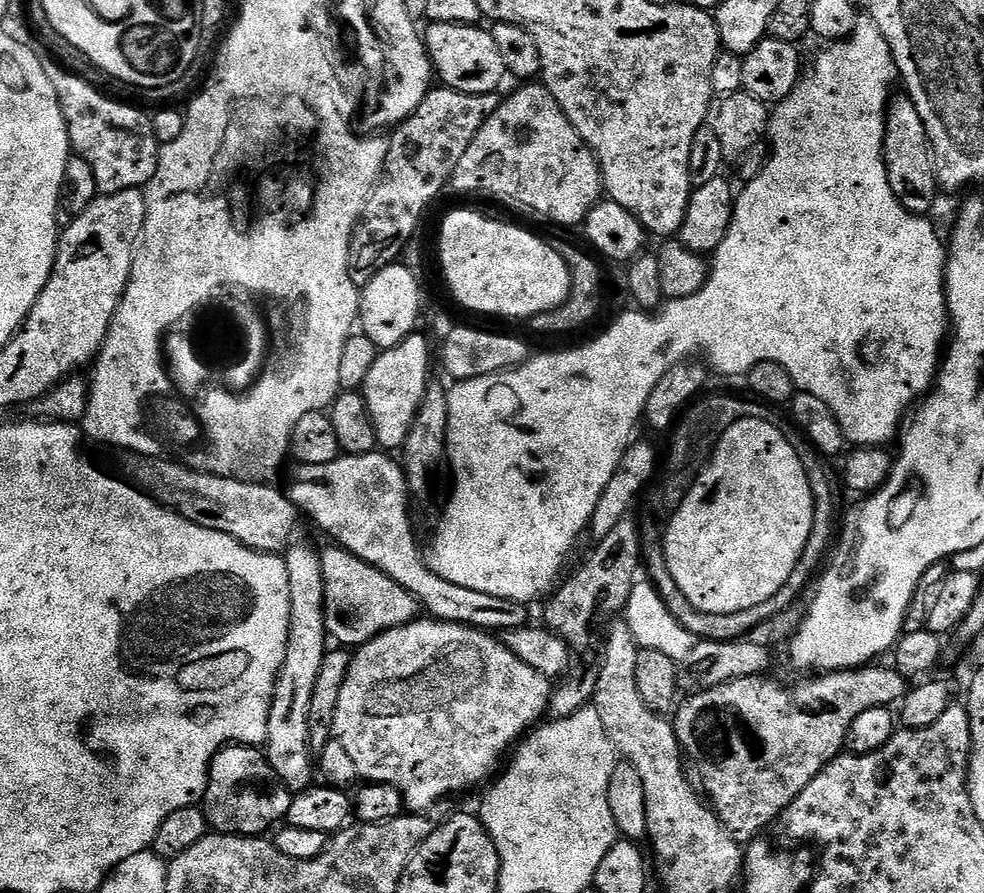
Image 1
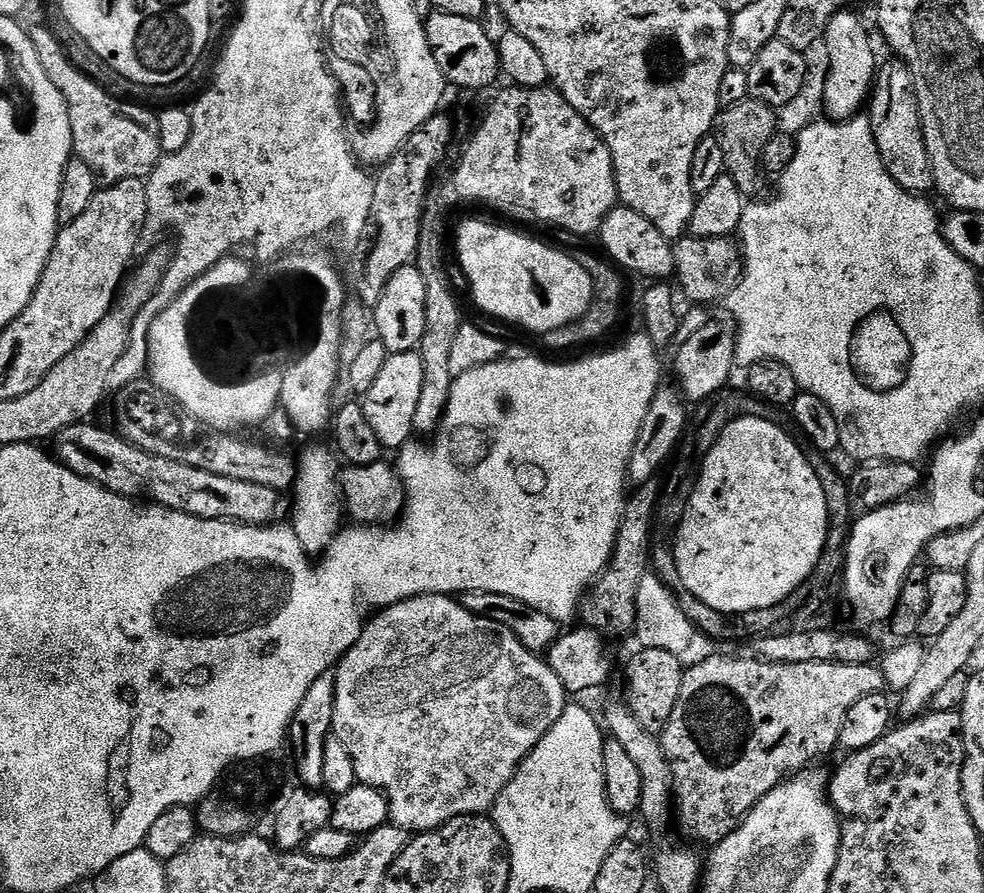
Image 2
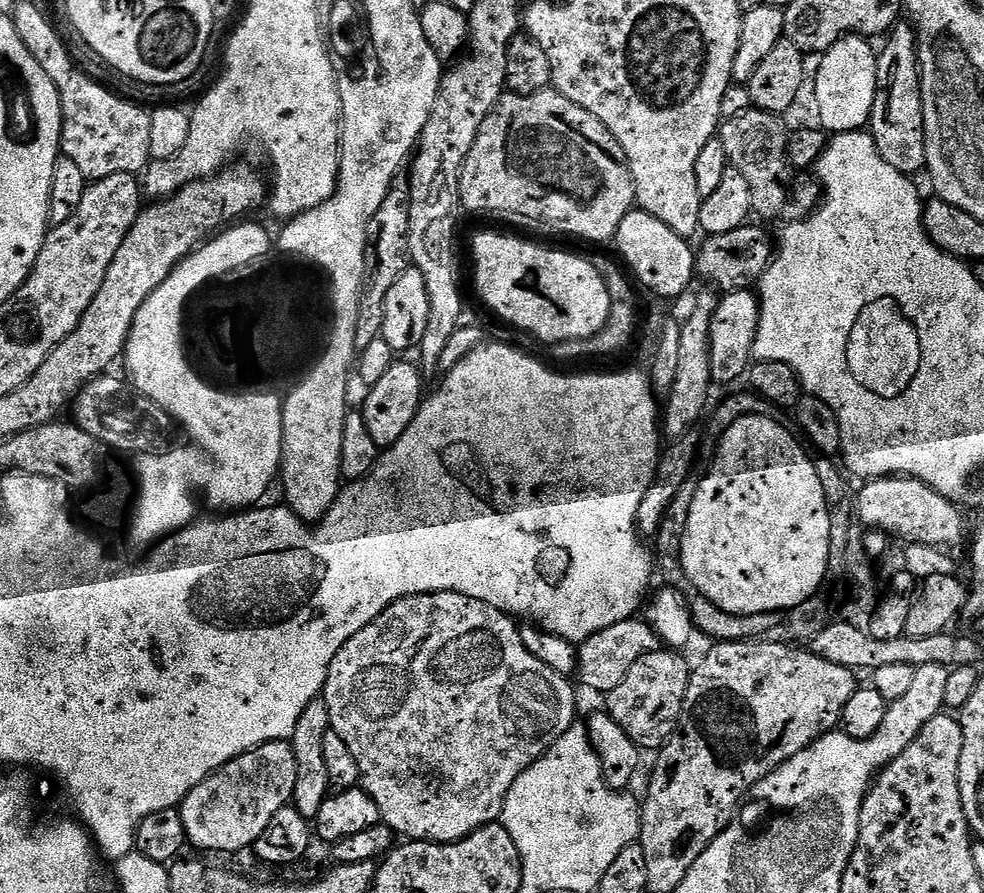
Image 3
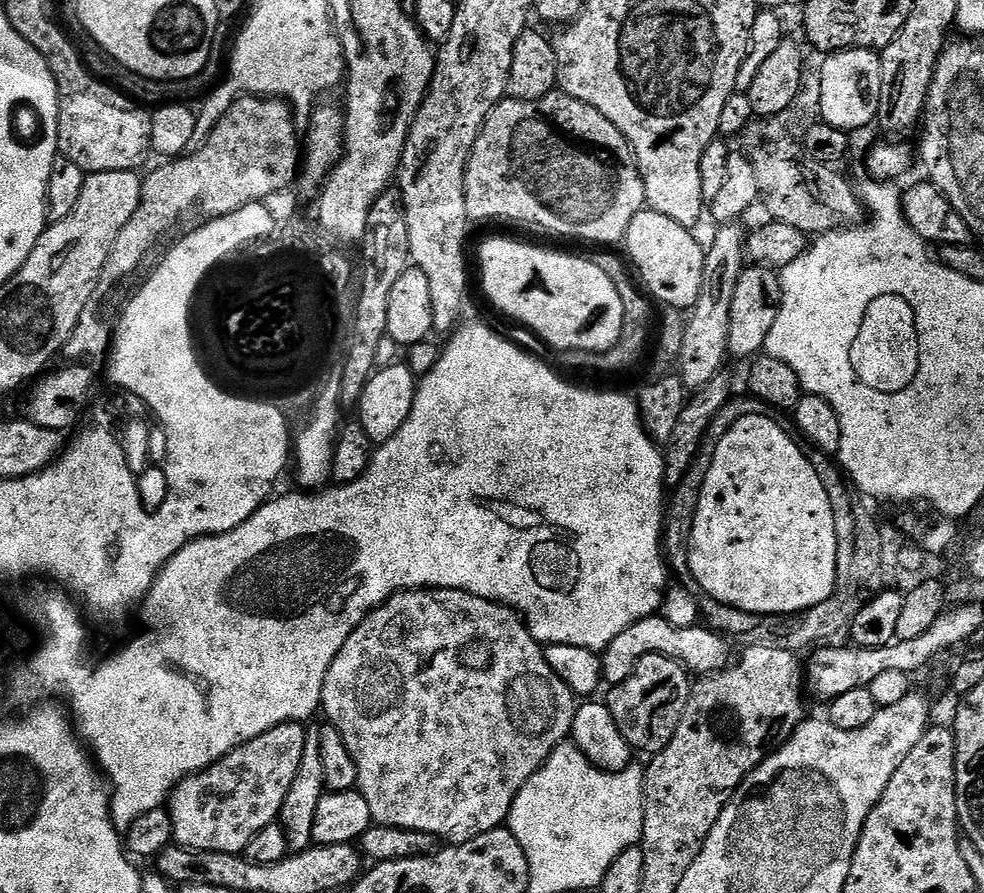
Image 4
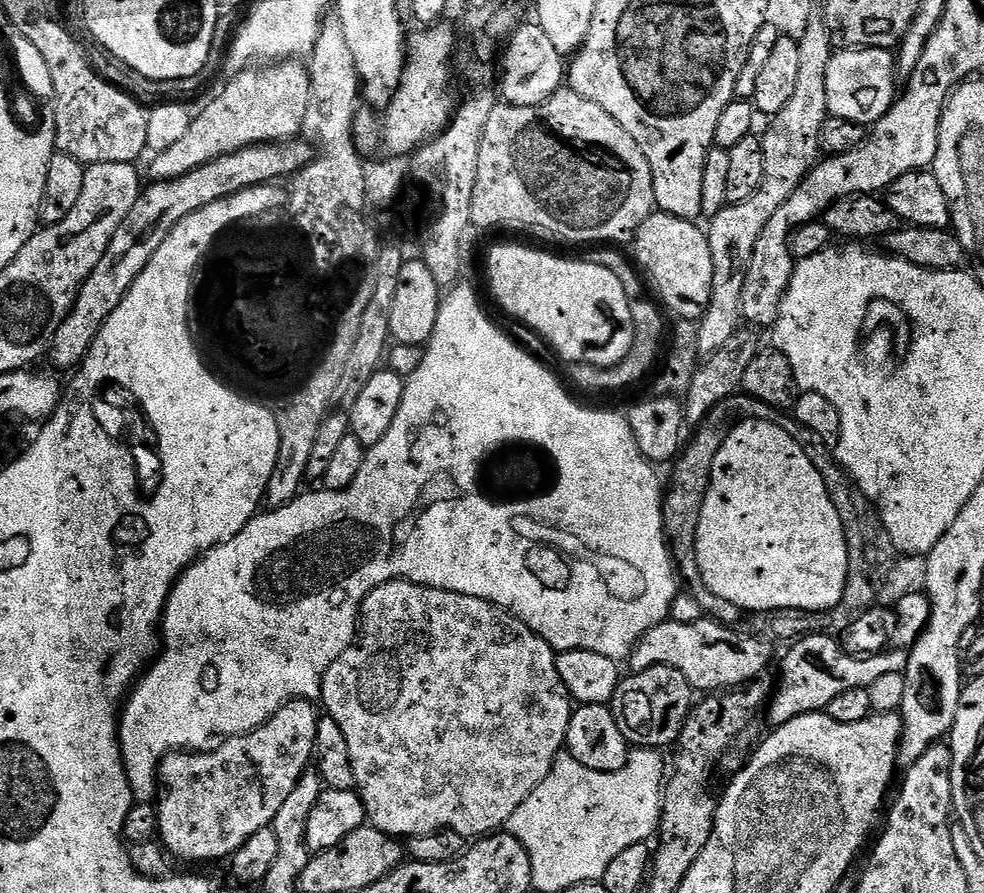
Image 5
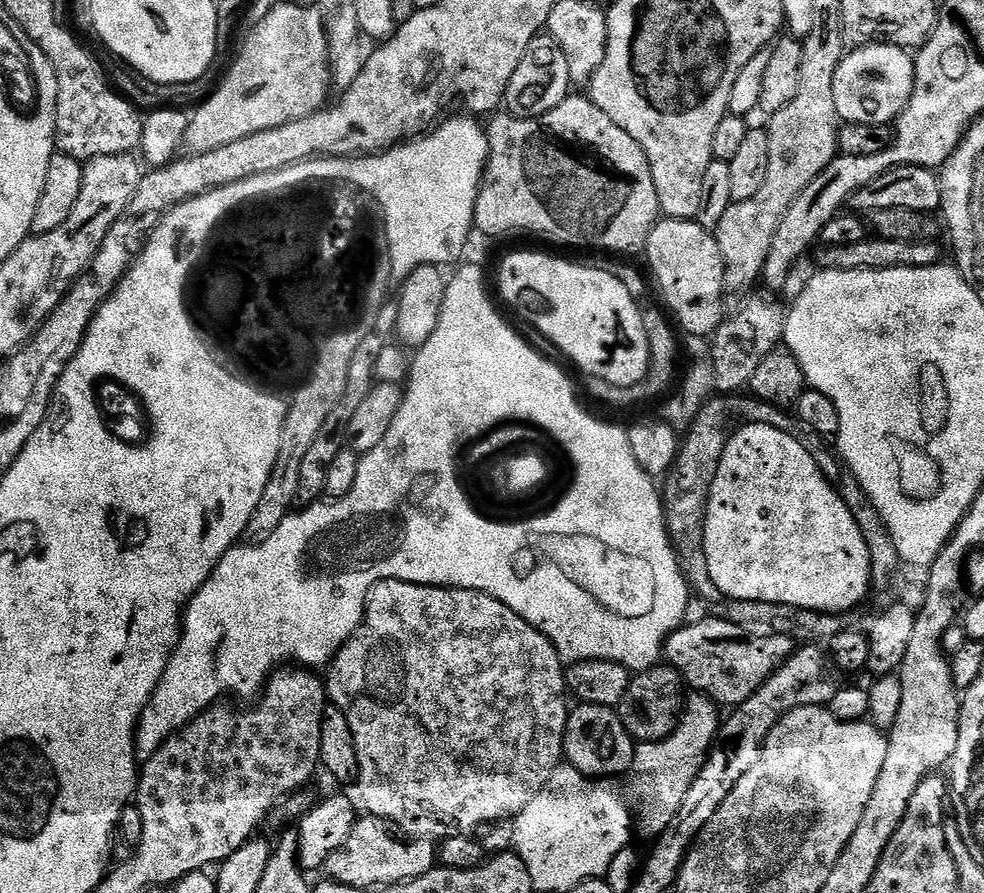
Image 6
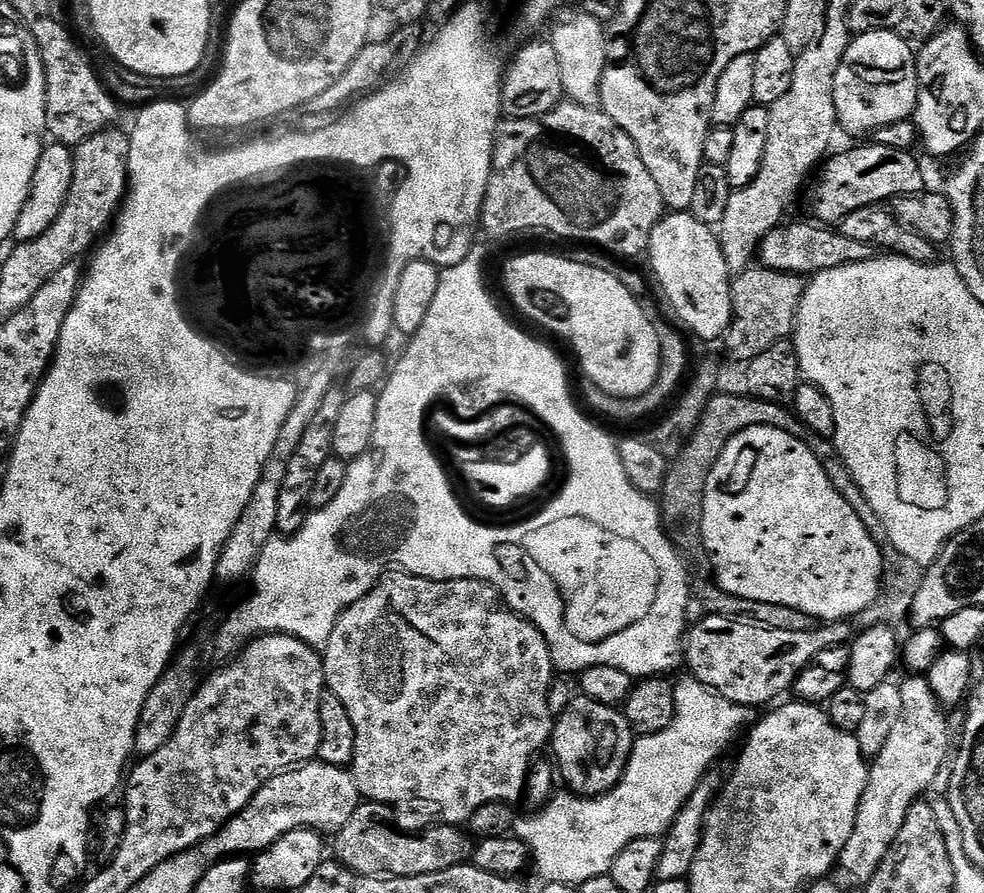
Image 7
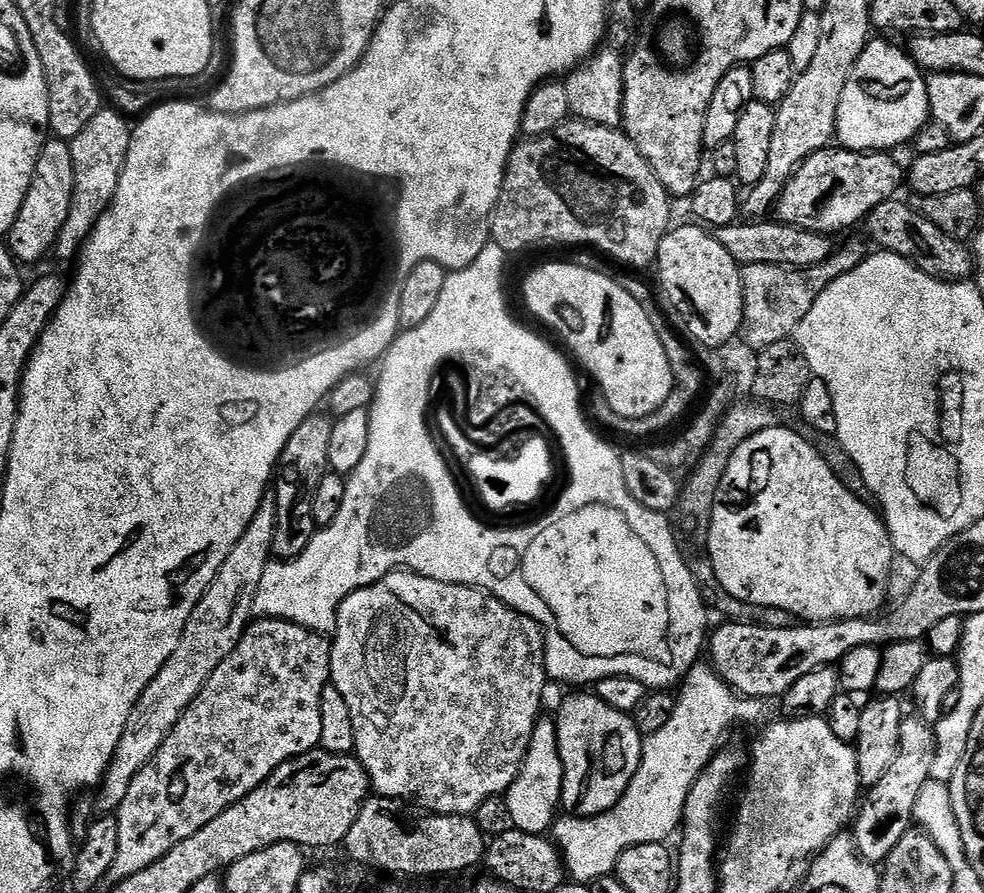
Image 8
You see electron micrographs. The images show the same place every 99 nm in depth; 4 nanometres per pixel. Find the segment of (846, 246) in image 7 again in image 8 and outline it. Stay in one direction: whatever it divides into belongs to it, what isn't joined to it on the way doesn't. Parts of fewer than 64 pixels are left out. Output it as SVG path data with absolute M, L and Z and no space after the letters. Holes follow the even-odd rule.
M737 222L730 226L715 229L714 235L722 246L726 246L726 254L736 259L737 264L769 264L783 268L813 268L826 262L833 254L833 237L823 232L811 232L794 227L793 224L771 222Z

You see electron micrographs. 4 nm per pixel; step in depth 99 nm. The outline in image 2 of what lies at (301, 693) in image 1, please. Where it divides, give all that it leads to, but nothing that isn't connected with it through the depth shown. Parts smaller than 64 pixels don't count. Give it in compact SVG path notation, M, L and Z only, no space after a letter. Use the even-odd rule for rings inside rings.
M331 447L328 448L308 448L298 456L296 482L290 489L290 497L292 496L290 526L298 542L312 558L328 551L328 547L342 530L340 519L346 516L346 493L342 487L341 461L337 453Z

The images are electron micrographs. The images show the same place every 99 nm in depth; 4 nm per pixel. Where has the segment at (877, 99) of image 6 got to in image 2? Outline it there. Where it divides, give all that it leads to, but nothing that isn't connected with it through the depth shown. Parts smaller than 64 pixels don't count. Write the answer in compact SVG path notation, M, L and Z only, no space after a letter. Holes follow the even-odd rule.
M852 10L842 11L824 31L822 44L828 47L828 77L824 80L824 108L828 112L825 113L837 122L850 120L869 103L878 71L878 59L868 37L868 28Z

